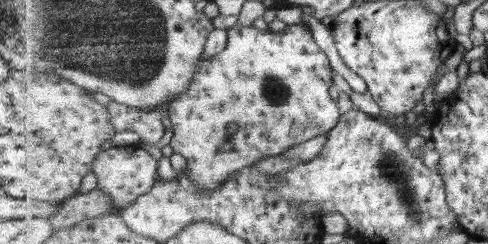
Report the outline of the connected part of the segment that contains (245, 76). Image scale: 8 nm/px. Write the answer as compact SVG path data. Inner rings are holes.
M237 22L228 31L228 43L225 51L220 52L217 56L201 61L198 66L198 72L195 74L194 80L191 82L189 90L181 93L177 98L170 103L169 112L167 113L173 129L173 136L170 141L170 146L173 152L181 154L187 160L187 174L189 180L195 182L195 186L203 192L211 192L217 190L221 184L225 184L229 177L238 170L251 167L257 162L268 156L275 156L276 154L284 154L289 149L294 148L299 144L310 141L312 138L327 135L337 123L339 123L339 106L333 103L333 98L329 94L329 90L334 87L333 82L333 66L329 60L329 56L325 54L325 50L321 50L317 46L318 42L315 40L314 32L307 25L293 25L287 26L283 32L272 32L270 30L259 30L254 27L243 26ZM225 144L231 144L232 148L238 152L238 158L234 160L221 160L219 158L219 148L223 148Z

